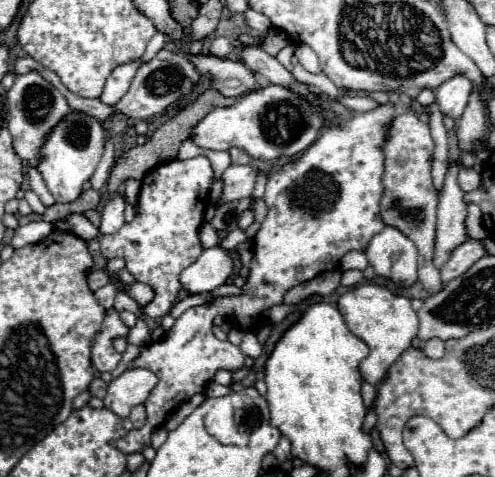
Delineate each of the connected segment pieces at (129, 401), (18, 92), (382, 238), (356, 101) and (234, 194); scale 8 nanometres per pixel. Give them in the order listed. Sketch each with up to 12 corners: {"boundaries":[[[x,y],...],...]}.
{"boundaries":[[[130,368],[108,384],[104,406],[120,418],[144,404],[158,378]],[[38,72],[8,90],[12,146],[26,168],[72,110]],[[386,226],[366,248],[376,276],[410,288],[416,246]],[[346,96],[340,102],[356,112],[372,112],[380,104],[372,98]],[[232,164],[216,206],[252,194],[256,170]]]}

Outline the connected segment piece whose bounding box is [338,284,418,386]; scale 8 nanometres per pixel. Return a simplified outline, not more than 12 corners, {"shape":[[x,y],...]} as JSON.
{"shape":[[376,284],[350,288],[338,310],[370,348],[364,382],[380,384],[410,348],[418,316]]}

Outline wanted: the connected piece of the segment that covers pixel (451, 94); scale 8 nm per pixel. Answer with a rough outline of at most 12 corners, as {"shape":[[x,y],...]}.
{"shape":[[452,76],[436,88],[442,114],[460,118],[474,84]]}

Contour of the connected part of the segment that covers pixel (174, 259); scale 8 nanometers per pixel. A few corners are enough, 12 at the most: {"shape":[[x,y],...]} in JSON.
{"shape":[[196,156],[152,168],[140,210],[100,236],[164,316],[200,252],[212,180]]}

